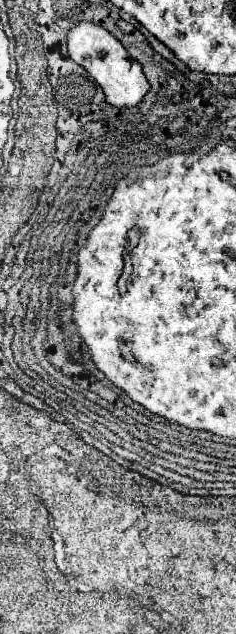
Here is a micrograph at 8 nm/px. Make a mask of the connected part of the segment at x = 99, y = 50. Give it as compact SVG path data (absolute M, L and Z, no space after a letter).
M76 22L70 32L68 32L68 52L70 58L80 64L82 68L86 68L90 72L90 76L102 86L106 100L112 106L118 108L130 108L142 102L144 94L148 92L150 84L140 68L138 60L132 60L126 52L124 46L118 44L118 40L104 28L100 28L94 22Z

